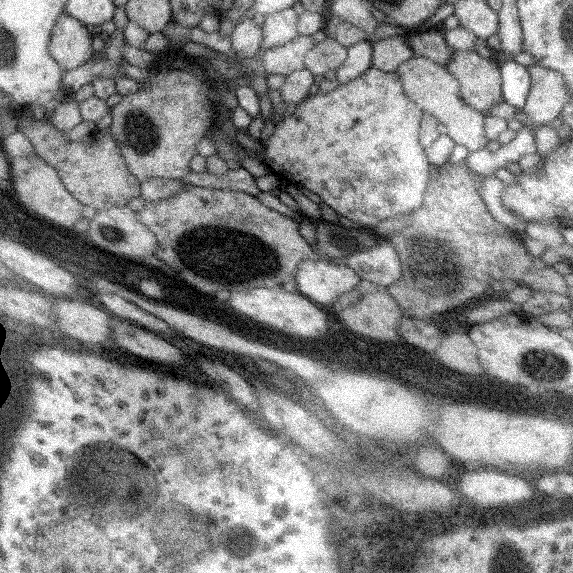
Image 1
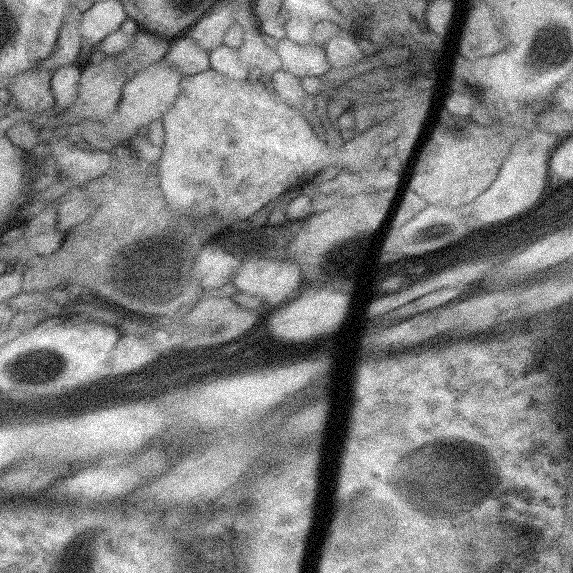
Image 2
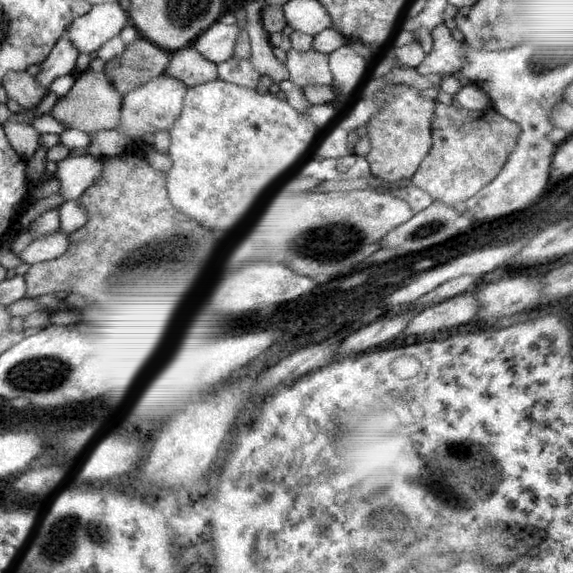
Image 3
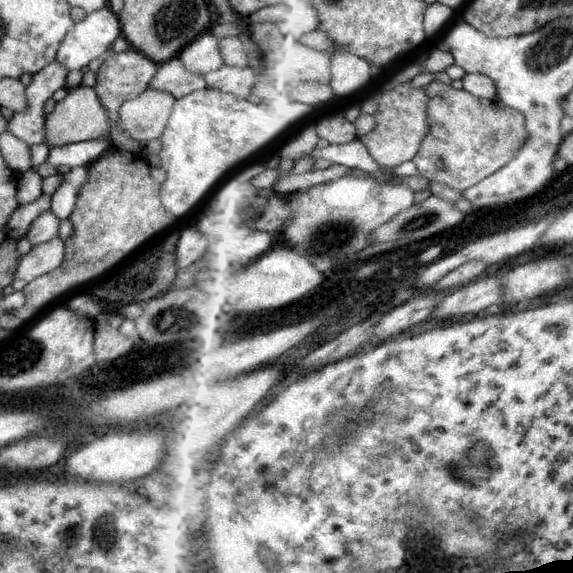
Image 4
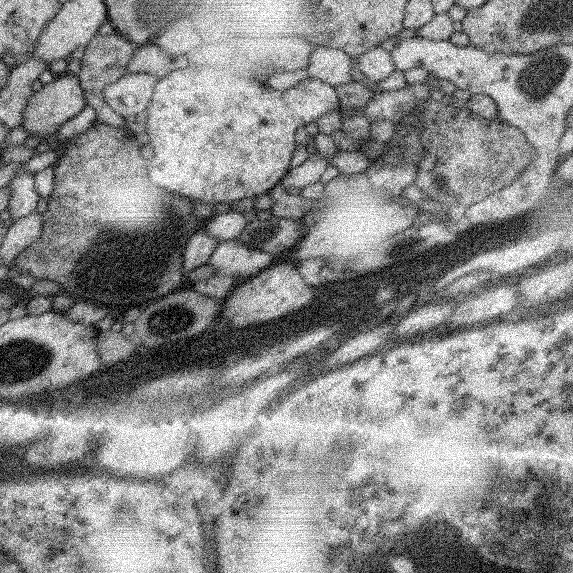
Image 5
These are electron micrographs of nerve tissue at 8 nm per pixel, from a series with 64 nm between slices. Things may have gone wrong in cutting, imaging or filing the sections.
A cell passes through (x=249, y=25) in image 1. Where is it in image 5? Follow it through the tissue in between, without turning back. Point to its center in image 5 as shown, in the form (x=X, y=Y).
(x=331, y=65)

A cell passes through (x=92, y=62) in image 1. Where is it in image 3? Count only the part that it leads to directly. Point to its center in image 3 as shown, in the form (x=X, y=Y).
(x=447, y=56)

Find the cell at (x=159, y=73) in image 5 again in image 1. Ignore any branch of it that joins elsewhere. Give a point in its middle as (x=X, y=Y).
(x=387, y=56)

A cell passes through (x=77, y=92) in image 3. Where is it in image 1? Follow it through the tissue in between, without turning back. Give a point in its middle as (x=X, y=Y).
(x=478, y=80)

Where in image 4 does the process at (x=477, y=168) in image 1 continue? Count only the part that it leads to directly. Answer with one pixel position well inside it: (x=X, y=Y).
(x=63, y=201)

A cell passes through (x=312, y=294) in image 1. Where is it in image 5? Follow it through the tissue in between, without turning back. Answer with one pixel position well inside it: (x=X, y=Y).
(x=232, y=257)

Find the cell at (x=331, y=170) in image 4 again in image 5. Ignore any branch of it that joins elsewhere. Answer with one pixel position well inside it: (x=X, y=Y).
(x=291, y=207)

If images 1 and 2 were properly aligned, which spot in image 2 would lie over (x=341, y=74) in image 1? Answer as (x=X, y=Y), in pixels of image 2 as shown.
(x=241, y=76)

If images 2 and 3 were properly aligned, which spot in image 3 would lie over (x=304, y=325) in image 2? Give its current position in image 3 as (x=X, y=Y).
(x=247, y=300)

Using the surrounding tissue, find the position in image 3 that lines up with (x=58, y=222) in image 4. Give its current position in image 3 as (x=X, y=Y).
(x=61, y=208)

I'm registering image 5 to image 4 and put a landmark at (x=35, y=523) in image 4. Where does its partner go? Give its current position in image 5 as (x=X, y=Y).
(x=54, y=528)

